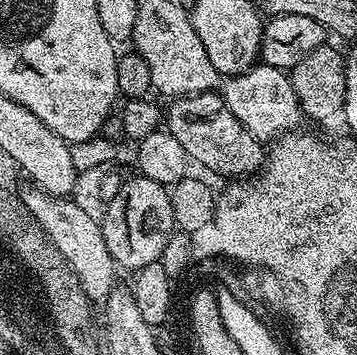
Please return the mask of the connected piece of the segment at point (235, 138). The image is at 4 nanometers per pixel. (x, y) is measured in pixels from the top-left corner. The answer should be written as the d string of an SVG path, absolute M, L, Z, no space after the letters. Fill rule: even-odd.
M216 91L179 96L170 104L173 105L169 112L167 108L163 116L164 127L171 134L175 134L194 165L202 164L209 172L229 176L225 178L249 178L262 171L267 159L262 141L255 139L245 129L243 122L239 122L239 118L235 118L235 114L227 110L227 102L223 102L223 98Z

